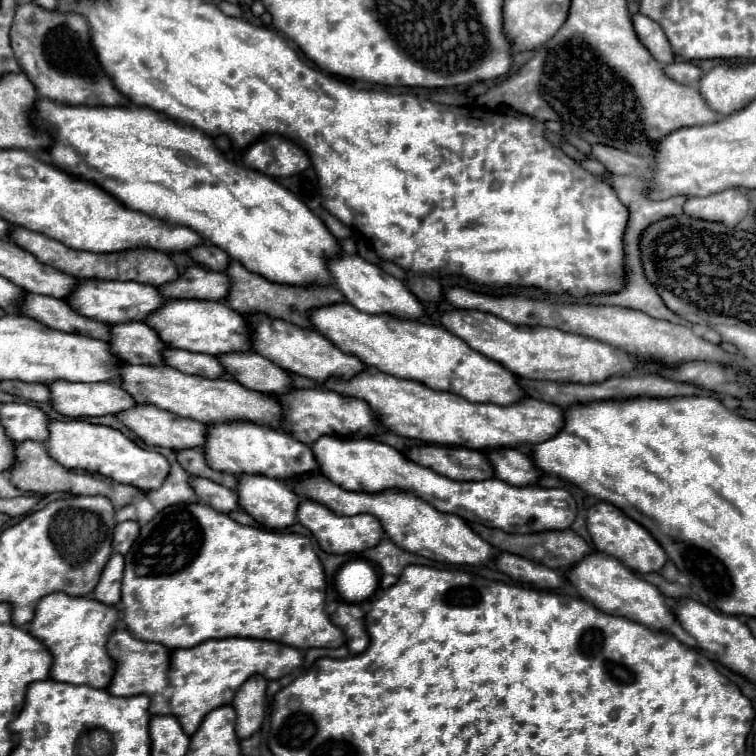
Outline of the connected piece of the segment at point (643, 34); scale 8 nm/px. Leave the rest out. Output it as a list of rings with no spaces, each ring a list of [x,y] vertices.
[[[634,14],[632,24],[634,24],[634,32],[636,32],[638,40],[646,46],[646,50],[654,56],[654,60],[658,60],[660,64],[674,62],[672,48],[658,22],[654,22],[642,14]]]

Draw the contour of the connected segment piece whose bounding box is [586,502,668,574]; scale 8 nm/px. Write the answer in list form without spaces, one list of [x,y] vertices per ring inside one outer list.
[[[606,502],[594,504],[588,510],[586,526],[588,526],[588,532],[592,536],[592,542],[594,542],[596,550],[606,552],[606,554],[618,558],[632,572],[638,572],[638,574],[658,572],[666,564],[666,560],[668,560],[666,554],[662,552],[662,546],[646,532],[646,528],[642,528],[638,522],[630,520],[622,510],[614,508],[612,504],[606,504]]]

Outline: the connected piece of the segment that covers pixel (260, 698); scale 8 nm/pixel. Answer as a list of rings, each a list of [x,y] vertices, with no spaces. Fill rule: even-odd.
[[[252,676],[236,692],[232,706],[238,714],[238,720],[236,720],[238,738],[248,738],[260,730],[266,716],[264,712],[266,686],[268,682],[262,676]]]

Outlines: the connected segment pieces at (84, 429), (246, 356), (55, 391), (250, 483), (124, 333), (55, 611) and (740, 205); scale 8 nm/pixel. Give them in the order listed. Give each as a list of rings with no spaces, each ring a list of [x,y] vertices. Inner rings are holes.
[[[50,420],[48,432],[50,436],[46,440],[46,448],[50,456],[54,456],[54,460],[58,460],[64,468],[98,472],[106,478],[118,480],[120,484],[130,484],[144,492],[160,488],[162,480],[166,480],[166,472],[170,472],[170,464],[162,454],[142,450],[120,430],[114,430],[110,426],[90,424],[84,420],[70,420],[70,422]]]
[[[254,350],[220,354],[218,362],[236,382],[240,382],[248,390],[280,396],[290,388],[288,372]]]
[[[56,380],[48,384],[50,404],[58,414],[68,418],[118,414],[132,408],[134,400],[114,382],[68,382]]]
[[[238,476],[238,504],[266,528],[286,528],[296,522],[300,498],[284,484],[268,476]]]
[[[144,322],[110,324],[108,346],[116,358],[120,358],[128,364],[162,364],[162,348],[166,348],[166,344],[162,344],[160,336],[150,326],[146,326]]]
[[[54,592],[38,602],[36,616],[30,624],[30,634],[40,638],[54,656],[50,672],[52,680],[106,688],[116,672],[116,662],[106,650],[106,642],[116,630],[116,622],[118,612],[114,606],[86,596],[68,596],[64,592]]]
[[[728,188],[706,198],[688,198],[684,202],[684,212],[694,218],[718,220],[726,226],[736,226],[740,220],[746,218],[748,200],[738,188]]]

